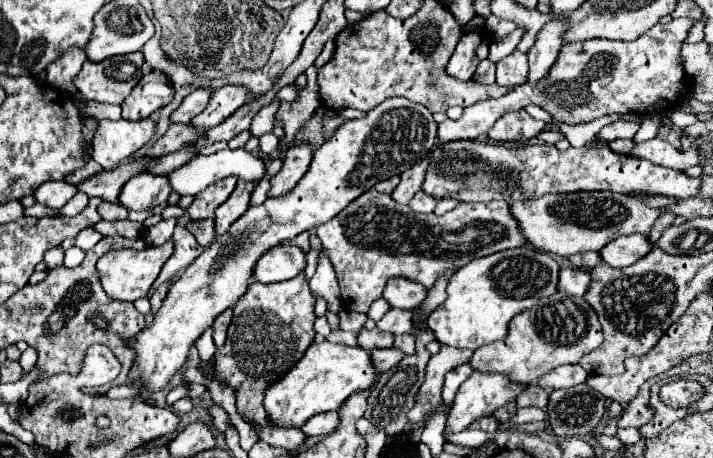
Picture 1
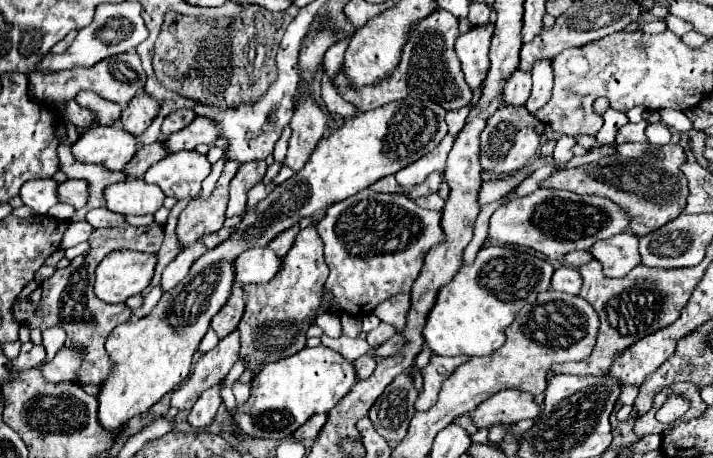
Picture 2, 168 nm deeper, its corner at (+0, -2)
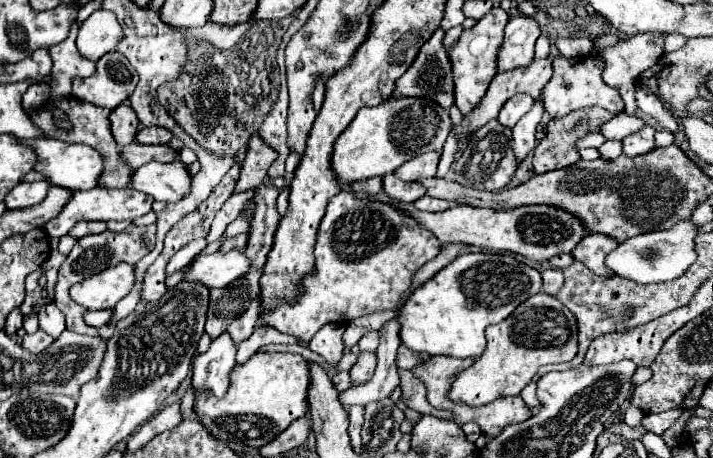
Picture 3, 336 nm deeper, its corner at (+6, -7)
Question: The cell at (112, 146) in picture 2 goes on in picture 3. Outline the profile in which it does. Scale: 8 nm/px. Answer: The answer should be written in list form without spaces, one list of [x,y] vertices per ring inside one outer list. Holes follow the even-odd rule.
[[[48,138],[46,140],[22,140],[22,142],[30,144],[36,150],[38,162],[36,162],[34,170],[42,172],[50,180],[50,184],[70,188],[70,190],[78,190],[78,188],[88,190],[88,188],[98,186],[104,158],[96,150],[90,150],[90,146],[70,144],[70,142],[62,142],[62,140],[48,140]]]

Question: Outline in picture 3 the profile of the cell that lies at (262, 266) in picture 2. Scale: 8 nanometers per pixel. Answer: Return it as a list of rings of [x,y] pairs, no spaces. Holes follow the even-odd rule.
[[[244,250],[216,252],[210,256],[202,254],[192,262],[186,280],[202,282],[208,288],[224,288],[246,274],[246,270],[250,270],[250,258],[246,258]]]

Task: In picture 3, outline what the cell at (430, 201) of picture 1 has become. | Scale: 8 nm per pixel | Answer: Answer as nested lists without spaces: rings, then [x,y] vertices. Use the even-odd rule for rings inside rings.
[[[422,196],[414,202],[416,210],[426,210],[426,212],[442,212],[448,210],[452,204],[448,200],[440,200],[440,198],[432,198],[432,196]]]

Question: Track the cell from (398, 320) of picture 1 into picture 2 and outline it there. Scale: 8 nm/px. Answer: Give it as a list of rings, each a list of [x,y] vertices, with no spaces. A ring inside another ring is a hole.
[[[380,325],[380,327],[376,327],[374,331],[370,331],[368,335],[366,335],[366,341],[368,341],[368,345],[370,345],[370,349],[374,351],[376,347],[380,347],[384,341],[388,341],[392,335],[396,333],[396,329],[392,329],[392,325]]]

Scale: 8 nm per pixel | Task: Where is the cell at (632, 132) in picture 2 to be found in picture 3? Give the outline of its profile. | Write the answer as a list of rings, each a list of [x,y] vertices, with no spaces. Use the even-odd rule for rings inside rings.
[[[644,126],[642,130],[626,136],[622,140],[622,146],[624,146],[624,154],[628,156],[638,156],[638,154],[646,154],[654,150],[654,128]]]

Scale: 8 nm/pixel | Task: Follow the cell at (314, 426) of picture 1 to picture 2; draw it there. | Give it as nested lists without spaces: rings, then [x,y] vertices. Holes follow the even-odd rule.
[[[318,413],[318,415],[312,415],[300,429],[296,429],[294,433],[292,433],[292,437],[296,439],[296,441],[304,441],[304,439],[316,439],[318,437],[318,433],[320,433],[320,429],[324,427],[324,423],[326,423],[326,415],[324,413]]]

